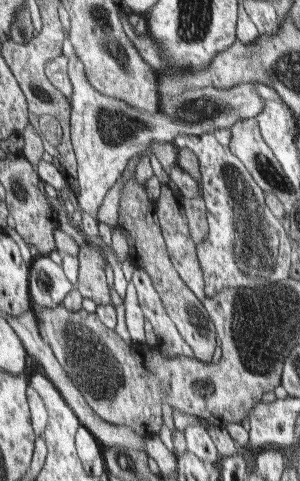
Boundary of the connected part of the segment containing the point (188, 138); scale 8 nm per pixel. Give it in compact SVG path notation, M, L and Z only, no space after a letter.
M213 133L203 135L177 135L174 143L177 147L191 149L199 159L199 169L201 169L200 189L203 193L204 203L207 211L207 223L209 229L205 234L205 240L196 244L197 259L202 269L204 291L206 297L214 297L221 289L226 288L254 288L247 275L243 275L235 261L233 261L233 239L235 239L235 221L233 221L233 203L229 197L229 189L225 185L225 167L227 163L236 157L230 151L230 147L224 147L217 141Z

